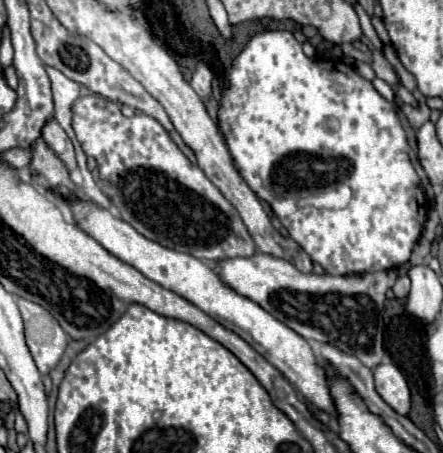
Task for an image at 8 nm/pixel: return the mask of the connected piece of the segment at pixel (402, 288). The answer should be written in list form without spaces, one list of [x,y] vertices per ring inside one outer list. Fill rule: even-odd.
[[[401,274],[401,276],[397,278],[395,286],[393,286],[393,294],[395,294],[397,298],[405,298],[407,292],[409,292],[409,276],[407,276],[407,274]]]

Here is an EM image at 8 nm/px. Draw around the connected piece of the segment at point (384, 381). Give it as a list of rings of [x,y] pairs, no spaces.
[[[379,364],[375,368],[375,388],[379,396],[401,416],[407,416],[411,410],[411,394],[405,376],[393,364]]]

